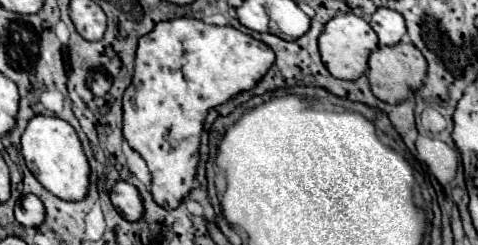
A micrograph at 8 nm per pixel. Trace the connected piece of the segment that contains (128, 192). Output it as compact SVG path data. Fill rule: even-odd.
M117 181L111 189L111 203L127 221L139 221L143 217L143 199L135 185Z

